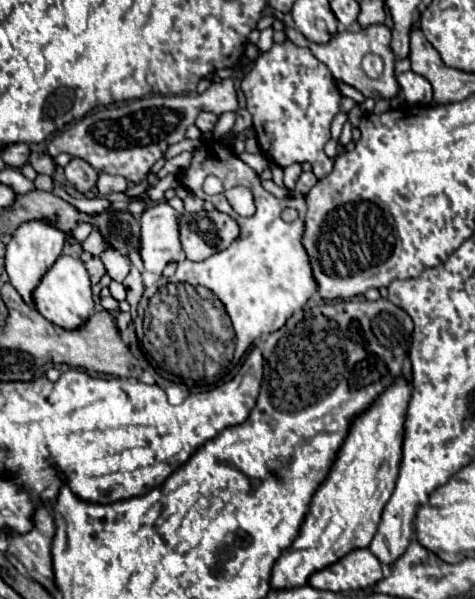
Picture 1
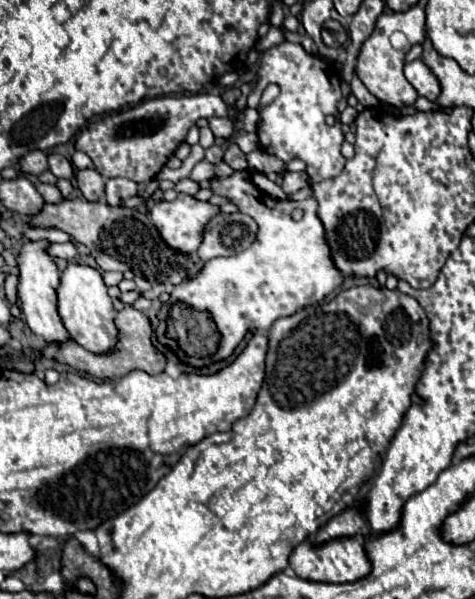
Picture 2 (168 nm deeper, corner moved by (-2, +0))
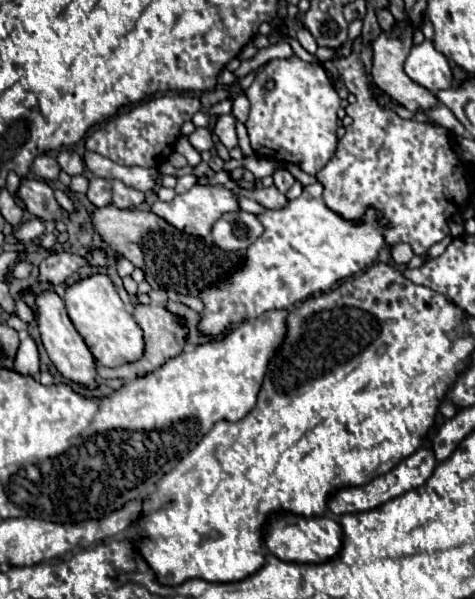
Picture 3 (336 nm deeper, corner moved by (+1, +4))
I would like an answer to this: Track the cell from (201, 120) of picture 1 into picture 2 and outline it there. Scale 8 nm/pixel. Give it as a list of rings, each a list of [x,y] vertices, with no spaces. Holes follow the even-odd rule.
[[[211,117],[209,119],[209,129],[213,131],[215,137],[231,137],[233,135],[233,123],[227,117]]]

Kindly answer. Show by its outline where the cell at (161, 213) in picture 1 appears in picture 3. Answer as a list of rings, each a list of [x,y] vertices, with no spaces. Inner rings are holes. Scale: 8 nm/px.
[[[194,185],[188,193],[176,195],[170,203],[164,201],[156,201],[152,205],[154,213],[160,215],[162,219],[166,219],[170,225],[174,225],[176,229],[190,233],[190,235],[198,235],[198,237],[208,237],[212,231],[212,225],[230,211],[238,211],[238,195],[232,189],[226,189],[224,185]]]

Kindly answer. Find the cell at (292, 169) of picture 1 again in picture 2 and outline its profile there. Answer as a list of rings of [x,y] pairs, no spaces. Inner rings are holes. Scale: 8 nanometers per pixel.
[[[285,173],[285,177],[283,177],[283,191],[285,193],[295,193],[295,191],[299,191],[299,189],[303,189],[303,187],[307,187],[309,185],[309,177],[307,177],[307,173]]]

